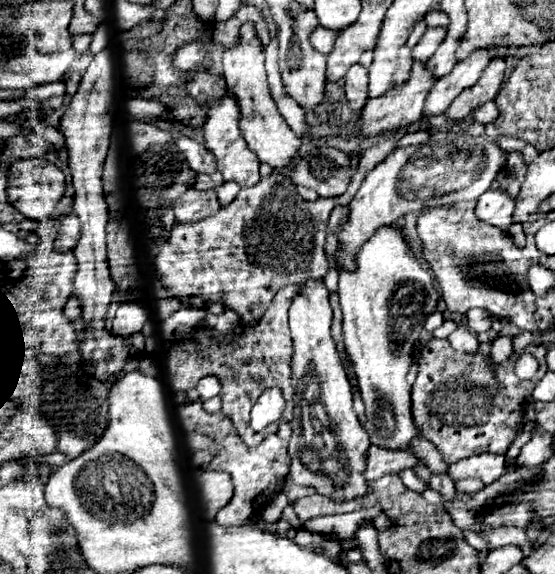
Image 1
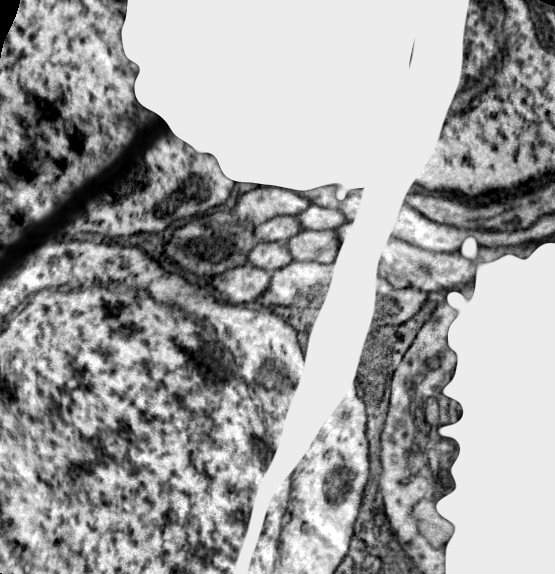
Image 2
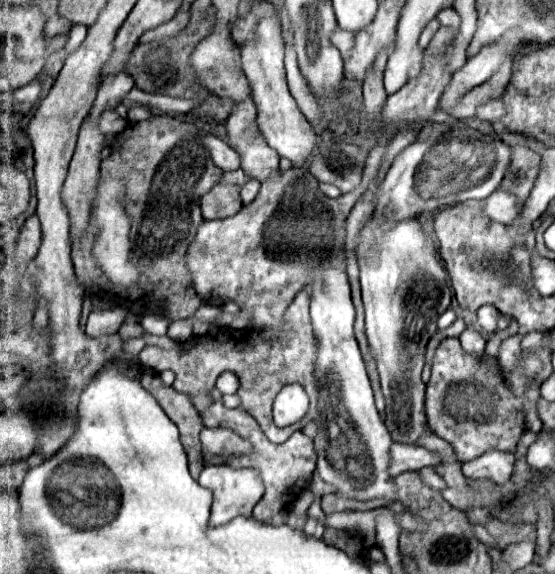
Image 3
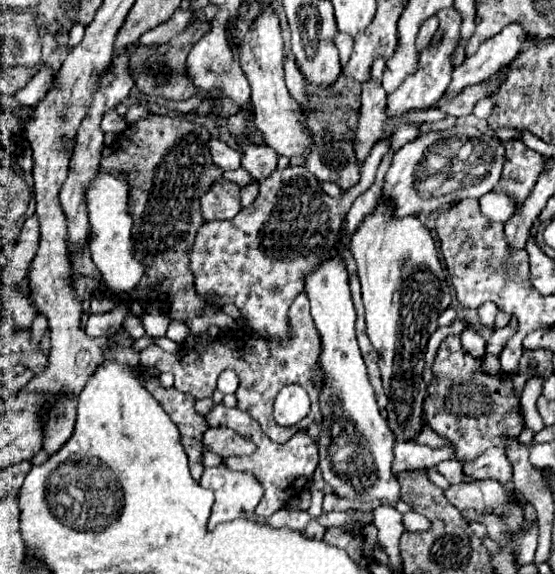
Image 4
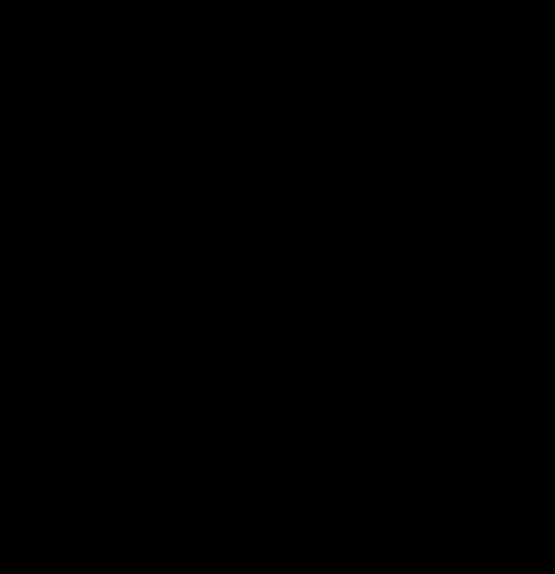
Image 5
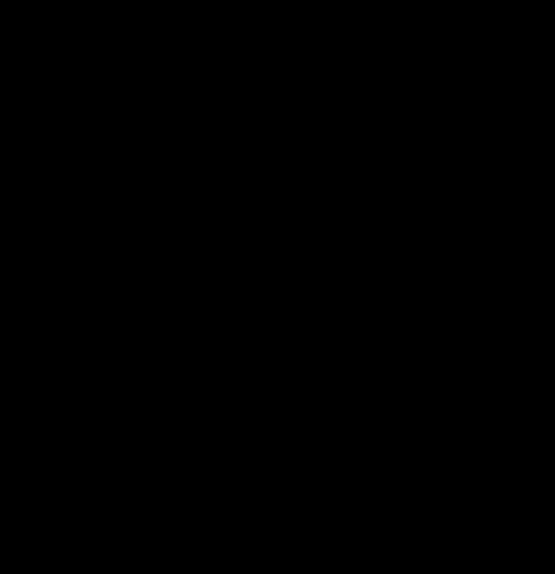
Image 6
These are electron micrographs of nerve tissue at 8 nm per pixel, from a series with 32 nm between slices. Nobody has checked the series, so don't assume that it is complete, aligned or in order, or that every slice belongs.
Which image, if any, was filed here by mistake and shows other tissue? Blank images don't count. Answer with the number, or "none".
2

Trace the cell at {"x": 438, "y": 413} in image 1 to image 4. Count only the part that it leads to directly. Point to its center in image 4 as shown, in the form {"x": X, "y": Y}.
{"x": 475, "y": 412}

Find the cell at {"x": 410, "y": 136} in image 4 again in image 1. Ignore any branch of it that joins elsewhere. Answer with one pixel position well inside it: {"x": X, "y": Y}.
{"x": 372, "y": 157}

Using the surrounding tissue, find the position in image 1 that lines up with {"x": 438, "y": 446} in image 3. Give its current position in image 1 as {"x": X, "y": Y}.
{"x": 424, "y": 448}

